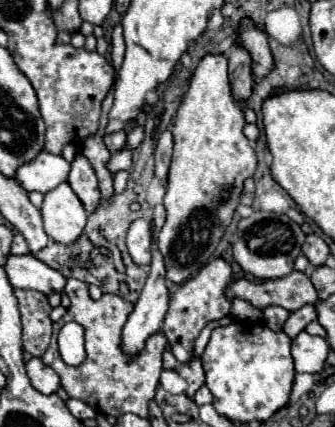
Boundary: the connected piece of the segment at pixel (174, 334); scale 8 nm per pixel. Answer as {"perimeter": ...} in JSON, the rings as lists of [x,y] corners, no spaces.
{"perimeter":[[[217,257],[211,263],[207,263],[195,277],[181,283],[179,291],[175,295],[171,295],[169,311],[161,325],[161,333],[167,337],[167,341],[171,345],[169,349],[173,351],[177,361],[185,363],[191,359],[193,341],[197,339],[197,335],[201,333],[205,323],[231,313],[231,303],[225,297],[225,287],[229,285],[229,281],[231,281],[231,265],[225,259]]]}

